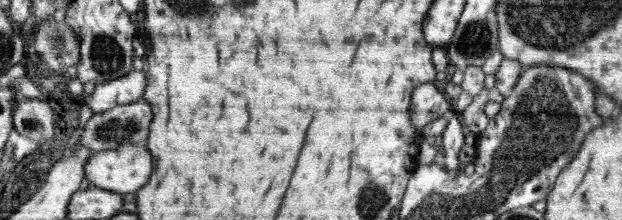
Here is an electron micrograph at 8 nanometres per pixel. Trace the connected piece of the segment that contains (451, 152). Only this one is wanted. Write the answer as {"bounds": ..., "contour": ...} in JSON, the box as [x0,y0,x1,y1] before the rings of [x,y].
{"bounds":[441,109,464,171],"contour":[[[453,109],[446,115],[447,125],[443,130],[443,152],[441,165],[445,171],[459,171],[459,153],[464,145],[463,123],[459,115]]]}

